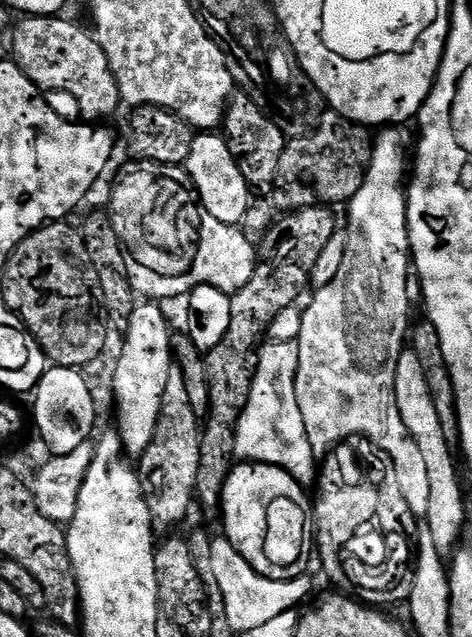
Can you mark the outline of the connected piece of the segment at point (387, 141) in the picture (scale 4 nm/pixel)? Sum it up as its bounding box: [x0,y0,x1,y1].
[296,125,430,519]

